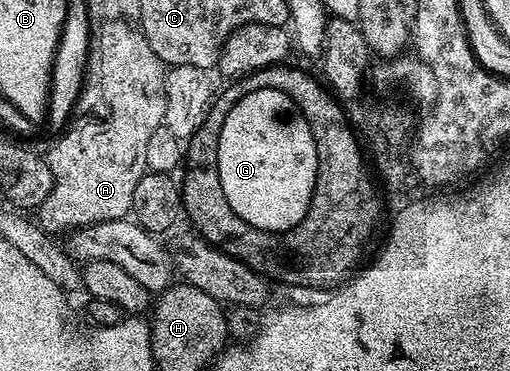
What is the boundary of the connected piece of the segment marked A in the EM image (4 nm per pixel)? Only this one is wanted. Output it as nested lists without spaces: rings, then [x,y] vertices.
[[[113,18],[99,31],[97,28],[88,59],[88,74],[72,112],[74,120],[48,151],[54,184],[52,193],[48,193],[41,207],[37,208],[36,219],[49,233],[69,233],[76,227],[127,218],[134,205],[136,185],[140,185],[140,177],[147,174],[148,141],[152,133],[163,126],[166,117],[167,68],[158,60],[156,53],[152,53],[152,45],[148,45],[146,36],[137,26],[129,27],[125,18]]]

